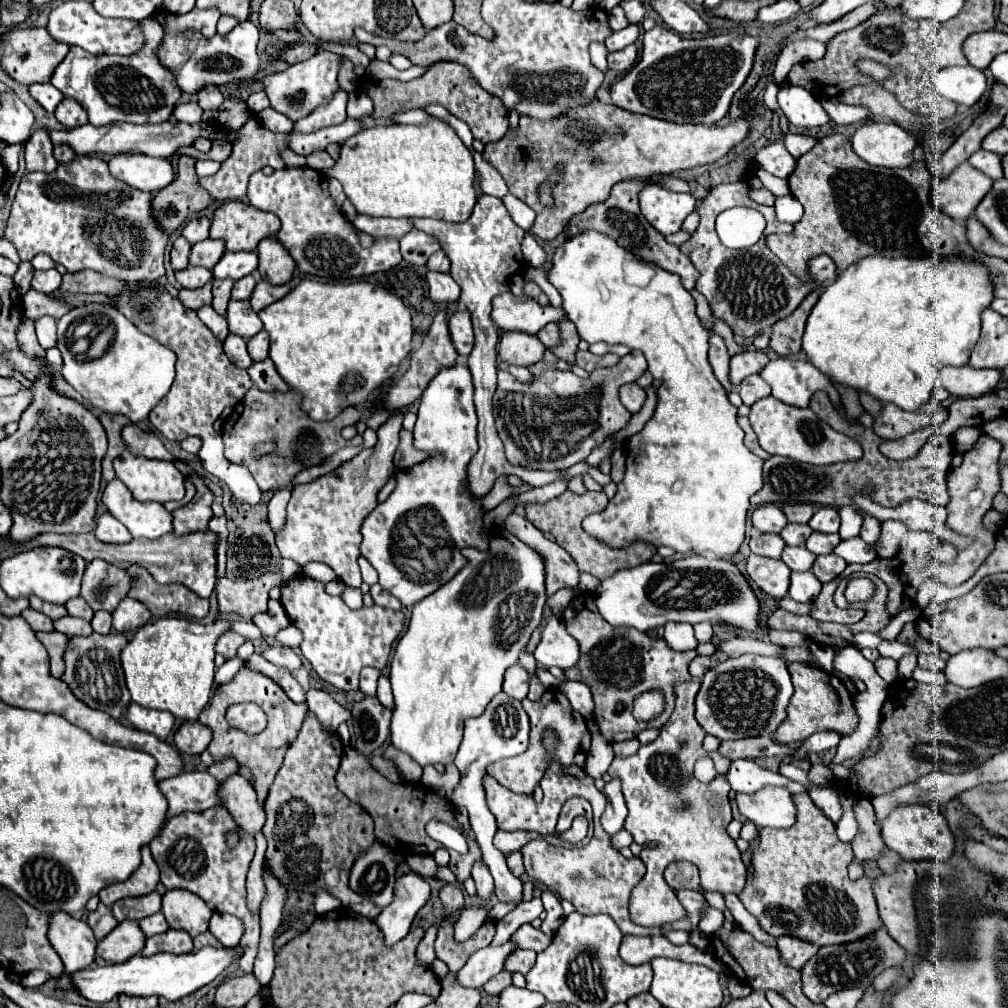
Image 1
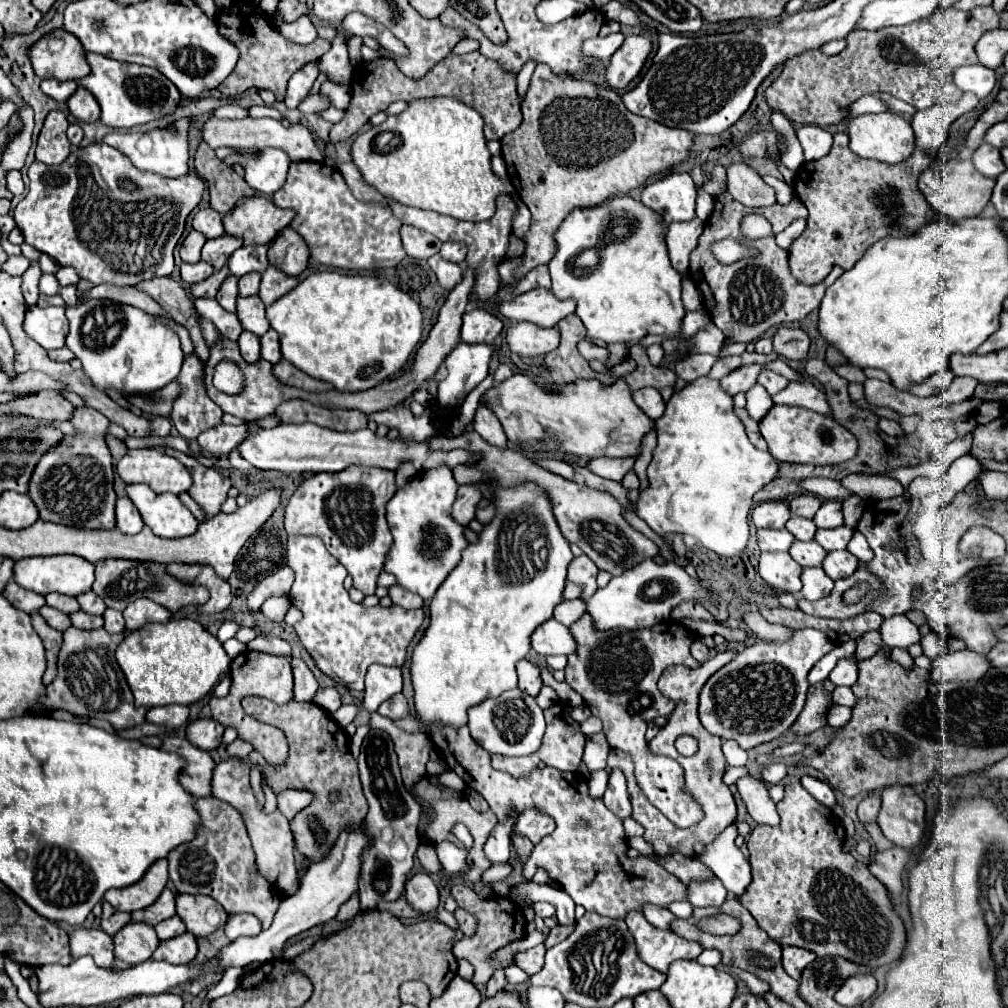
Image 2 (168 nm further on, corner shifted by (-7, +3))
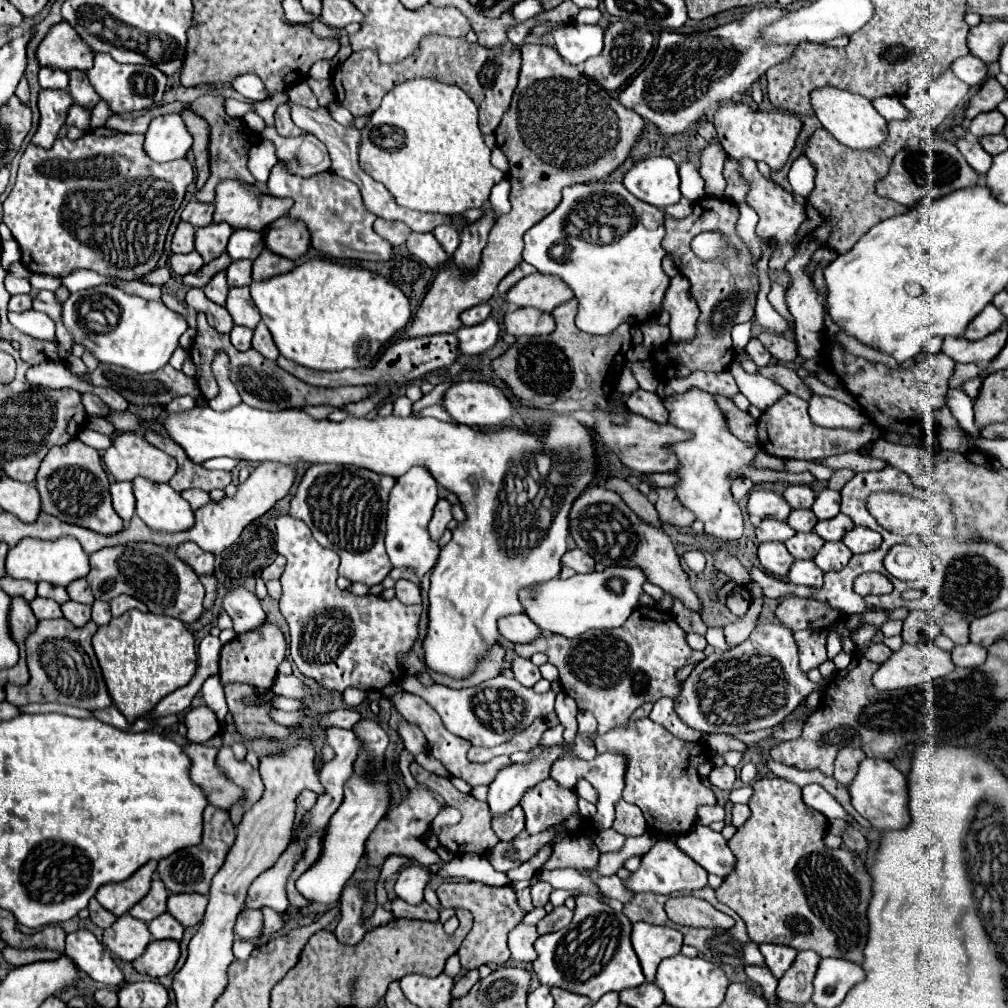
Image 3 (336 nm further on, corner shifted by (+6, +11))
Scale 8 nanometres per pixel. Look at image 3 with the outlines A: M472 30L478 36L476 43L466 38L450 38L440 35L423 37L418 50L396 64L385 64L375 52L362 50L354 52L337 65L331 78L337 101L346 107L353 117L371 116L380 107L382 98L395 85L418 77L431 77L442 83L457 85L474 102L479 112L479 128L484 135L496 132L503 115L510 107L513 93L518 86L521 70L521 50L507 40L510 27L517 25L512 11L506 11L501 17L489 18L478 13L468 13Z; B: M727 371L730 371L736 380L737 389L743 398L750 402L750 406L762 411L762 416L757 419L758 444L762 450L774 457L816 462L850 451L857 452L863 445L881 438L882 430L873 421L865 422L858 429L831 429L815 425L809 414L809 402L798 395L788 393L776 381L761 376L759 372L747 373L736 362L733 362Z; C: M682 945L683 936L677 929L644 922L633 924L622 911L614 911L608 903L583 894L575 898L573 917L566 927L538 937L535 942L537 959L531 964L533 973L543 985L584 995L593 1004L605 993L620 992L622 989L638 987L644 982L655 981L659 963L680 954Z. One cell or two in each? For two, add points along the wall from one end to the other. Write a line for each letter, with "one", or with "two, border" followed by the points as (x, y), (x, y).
A: two, border (507, 41), (492, 47), (483, 46), (476, 42)
B: two, border (786, 391), (774, 402), (762, 412)
C: two, border (633, 924), (630, 927), (630, 941), (645, 981)

